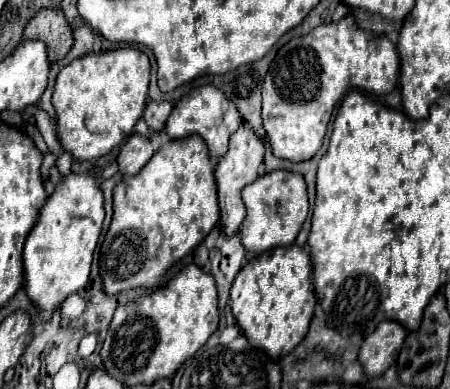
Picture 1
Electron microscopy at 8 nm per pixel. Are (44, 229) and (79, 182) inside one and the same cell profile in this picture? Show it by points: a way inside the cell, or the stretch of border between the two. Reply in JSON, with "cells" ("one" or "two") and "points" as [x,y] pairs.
{"cells":"one","points":[[57,209]]}

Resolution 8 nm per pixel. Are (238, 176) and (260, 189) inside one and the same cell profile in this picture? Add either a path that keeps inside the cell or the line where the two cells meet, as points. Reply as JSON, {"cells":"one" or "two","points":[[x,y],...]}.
{"cells":"two","points":[[239,232],[247,213],[244,200],[242,199],[242,191],[246,185],[256,181],[263,172]]}

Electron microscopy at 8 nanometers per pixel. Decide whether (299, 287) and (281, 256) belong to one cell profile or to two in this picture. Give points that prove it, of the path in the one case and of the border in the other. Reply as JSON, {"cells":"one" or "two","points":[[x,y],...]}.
{"cells":"one","points":[[297,285]]}

